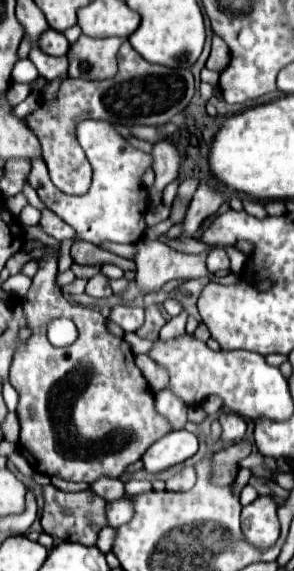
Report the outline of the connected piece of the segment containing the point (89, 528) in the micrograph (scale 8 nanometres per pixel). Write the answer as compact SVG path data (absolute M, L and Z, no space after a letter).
M46 485L44 487L44 511L42 511L42 527L48 535L52 537L60 537L64 541L76 541L82 545L96 545L98 533L100 529L104 529L108 525L106 519L106 501L100 499L94 491L86 489L80 493L64 493L60 489L56 489L54 485Z

